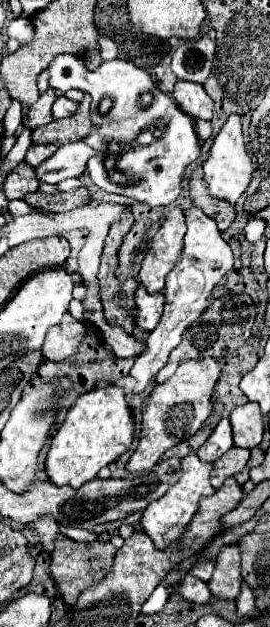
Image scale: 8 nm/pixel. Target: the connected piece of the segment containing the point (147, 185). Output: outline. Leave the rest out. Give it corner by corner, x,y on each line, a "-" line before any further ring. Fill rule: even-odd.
61,54
57,56
47,72
51,74
51,88
67,92
71,88
79,88
87,94
91,94
90,116
91,122
97,126
97,130
91,132
91,136
83,138
85,144
89,144
97,154
89,160
89,176
91,180
105,192
123,194
133,200
145,202
149,206
167,206
177,200
181,194
181,180
185,174
185,168
195,162
201,156
201,144
199,136
195,132
195,122
191,116
187,116
169,94
161,92
153,78
135,66
133,62
125,60
111,60
103,62
99,70
89,72
83,64
81,56
75,54
-
151,92
153,102
151,106
143,108
139,104
141,94
-
109,96
113,100
113,108
107,114
99,112
99,102
-
149,130
155,136
155,142
149,146
131,148
131,142
143,132
-
107,160
113,160
113,172
123,174
131,184
115,184
111,180
111,162
107,166

